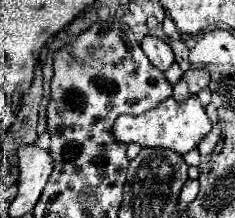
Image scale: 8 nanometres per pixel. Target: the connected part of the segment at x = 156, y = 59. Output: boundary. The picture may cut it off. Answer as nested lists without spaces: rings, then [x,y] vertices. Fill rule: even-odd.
[[[150,35],[144,37],[142,51],[150,59],[150,63],[156,69],[160,69],[160,71],[166,71],[174,63],[174,53],[172,53],[172,49],[162,39],[156,39],[156,37],[150,37]]]

